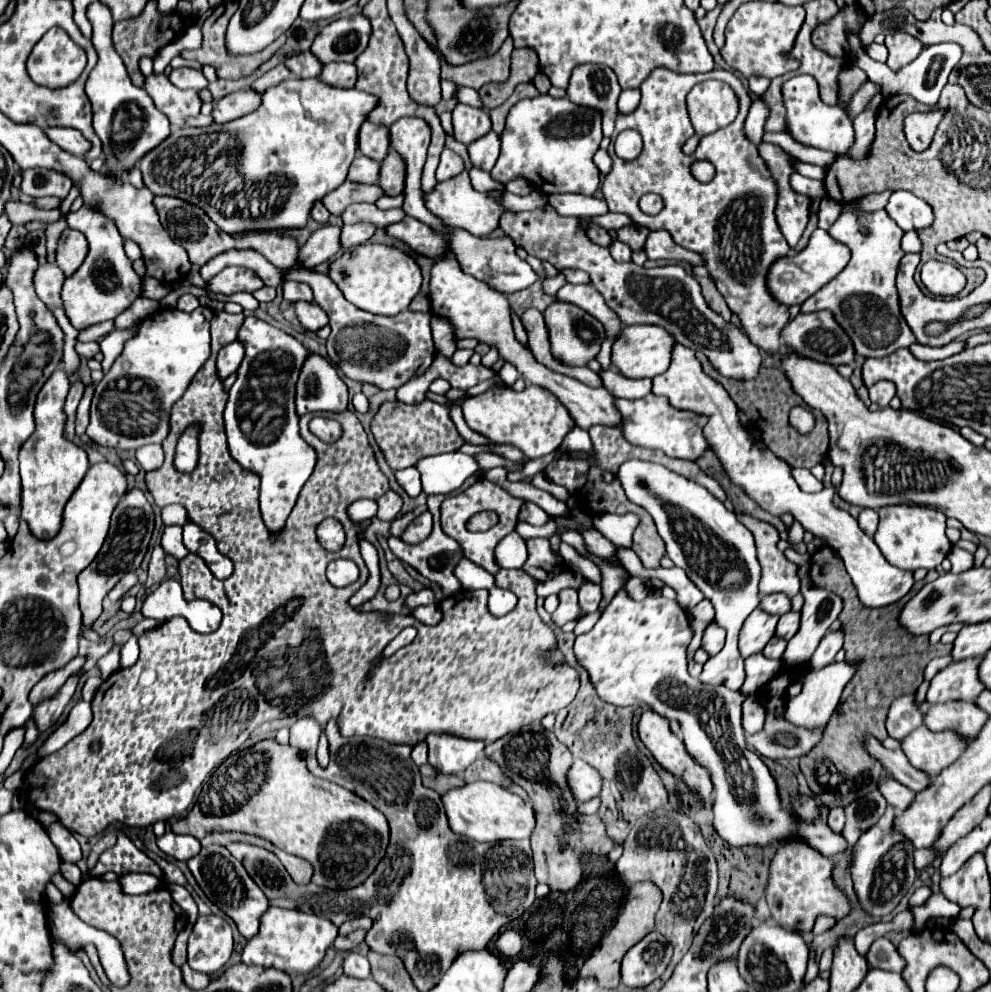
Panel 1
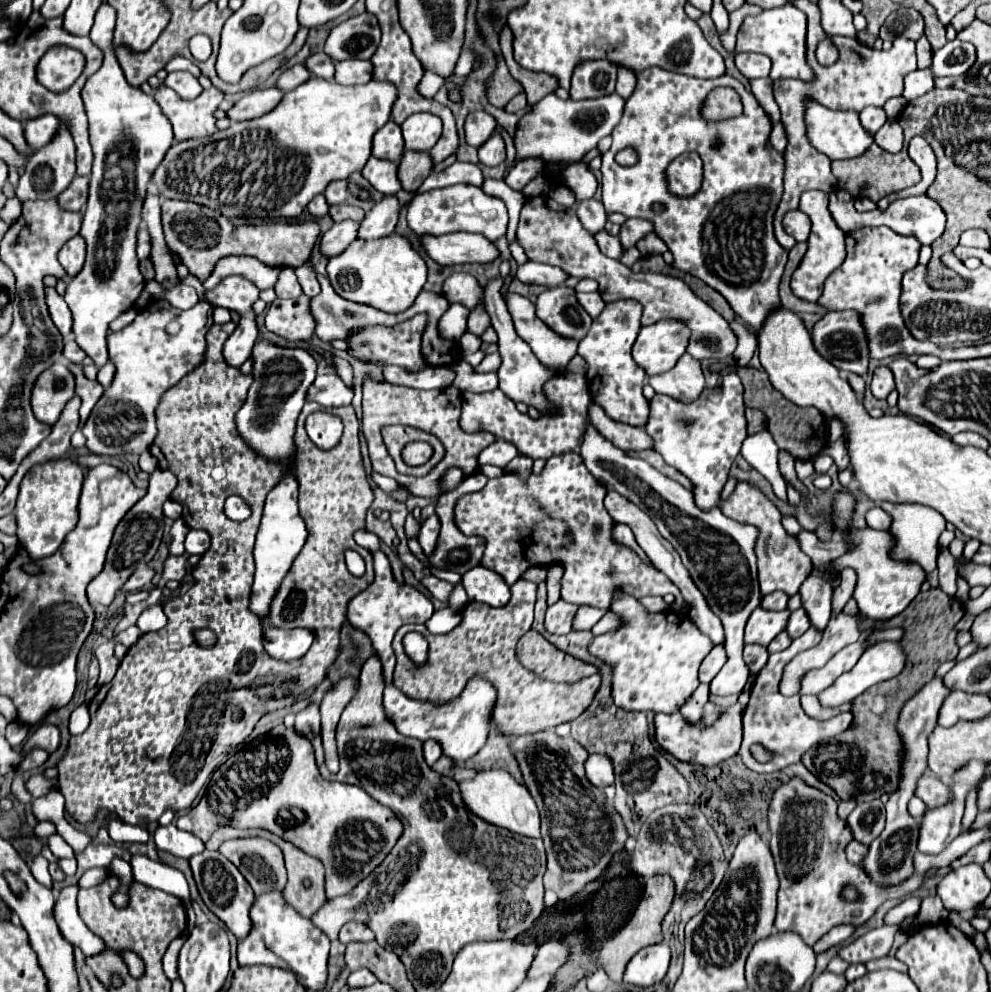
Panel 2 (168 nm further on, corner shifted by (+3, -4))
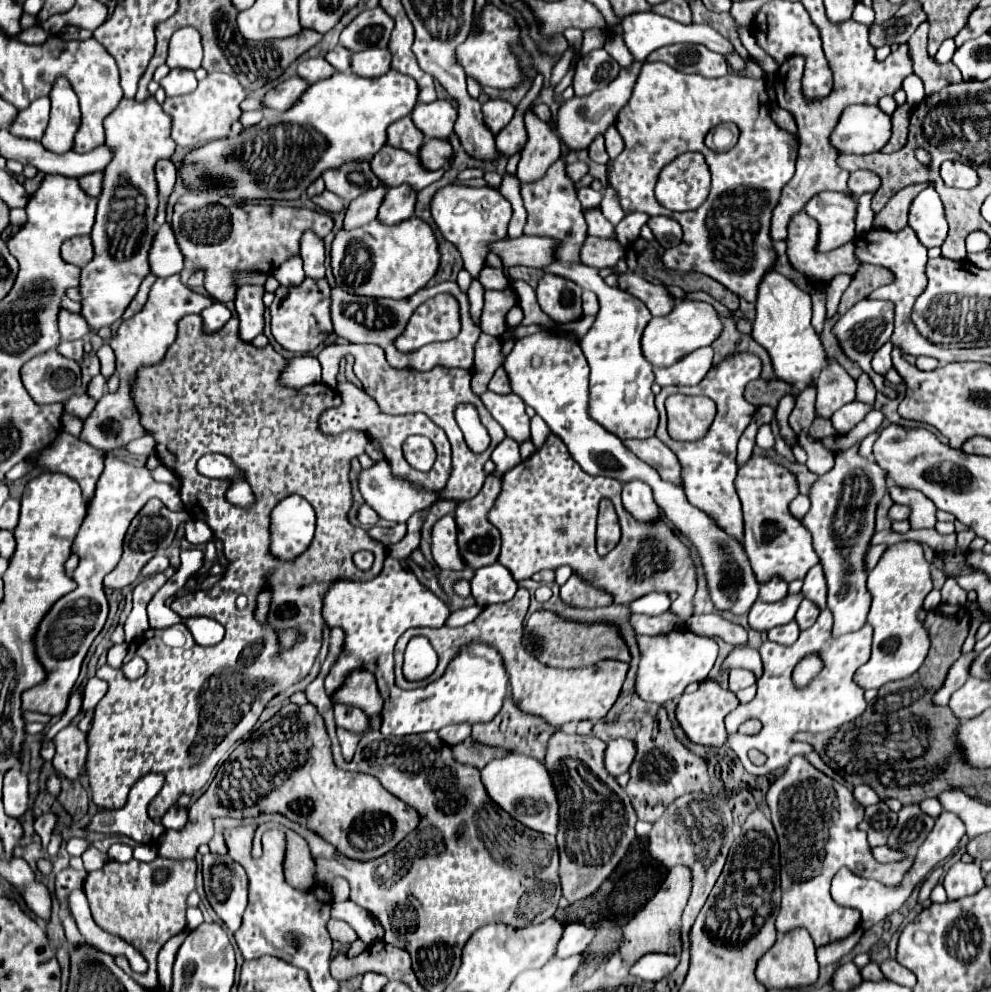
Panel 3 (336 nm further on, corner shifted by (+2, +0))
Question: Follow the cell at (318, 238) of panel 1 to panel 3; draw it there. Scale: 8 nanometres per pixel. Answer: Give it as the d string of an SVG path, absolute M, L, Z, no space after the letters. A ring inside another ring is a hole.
M379 185L379 189L369 189L369 193L363 193L363 197L349 203L349 209L345 213L343 229L357 229L367 223L371 223L377 217L377 209L385 197L385 187Z

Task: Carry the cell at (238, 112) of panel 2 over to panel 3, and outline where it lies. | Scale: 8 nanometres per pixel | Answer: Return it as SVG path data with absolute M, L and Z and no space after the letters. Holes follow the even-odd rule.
M291 77L265 93L263 107L275 111L289 109L299 99L299 93L303 93L303 89L307 89L307 83L301 77Z

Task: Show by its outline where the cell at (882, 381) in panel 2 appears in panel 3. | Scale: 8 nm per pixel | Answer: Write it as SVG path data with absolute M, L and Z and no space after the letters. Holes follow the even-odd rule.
M885 343L873 357L873 369L879 373L879 375L885 375L889 369L891 369L891 343Z

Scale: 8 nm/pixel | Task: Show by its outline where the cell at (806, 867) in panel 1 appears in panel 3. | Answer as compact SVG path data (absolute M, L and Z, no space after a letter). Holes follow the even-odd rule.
M805 757L791 759L787 771L771 785L771 789L767 793L767 805L771 809L771 821L777 831L779 853L781 853L783 899L781 899L781 909L779 909L777 923L775 923L779 933L787 933L789 929L795 929L795 927L805 927L817 947L825 945L829 941L847 937L849 933L853 933L857 929L861 915L855 909L845 909L845 907L833 903L831 893L829 893L833 875L841 867L847 867L857 875L871 877L871 879L883 883L885 887L893 887L893 885L899 885L903 881L905 873L913 867L913 855L909 859L905 857L905 859L893 861L893 863L879 863L871 857L867 835L865 835L865 831L859 829L859 823L863 821L863 807L859 807L859 803L853 801L851 789L847 789L845 785L841 785L841 783L829 779L827 775L823 775L821 771L817 771L811 763L805 761Z

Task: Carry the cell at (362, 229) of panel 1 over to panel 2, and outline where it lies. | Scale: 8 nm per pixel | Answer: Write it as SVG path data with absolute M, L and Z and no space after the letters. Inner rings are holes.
M396 195L384 197L378 205L374 205L372 211L366 213L358 237L360 239L380 239L390 233L394 233L394 227L398 223L402 203L398 201Z

